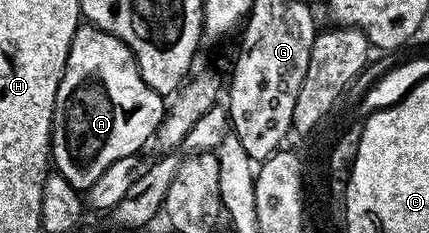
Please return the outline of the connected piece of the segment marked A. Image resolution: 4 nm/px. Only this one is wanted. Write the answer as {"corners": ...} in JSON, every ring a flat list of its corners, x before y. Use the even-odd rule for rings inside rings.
{"corners":[[81,25,76,28,70,53,66,57,64,72,58,85,58,93,54,101,52,114,52,142,50,144,50,159,55,170,77,191,84,193,98,177,114,161,122,157,130,157,140,153,147,143,155,136,164,120,166,110,165,96,159,95,146,81,142,81,142,73,136,64,132,51,118,37,106,33,91,25]]}

